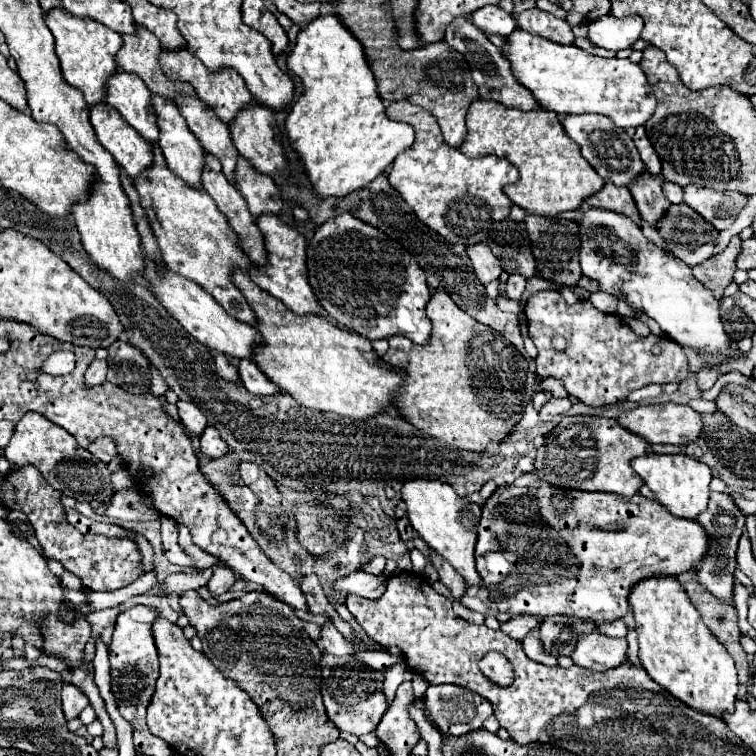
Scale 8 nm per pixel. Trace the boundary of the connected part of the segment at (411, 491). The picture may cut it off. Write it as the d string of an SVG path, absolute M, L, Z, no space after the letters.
M405 481L401 487L401 499L407 509L407 517L417 531L417 535L439 555L443 555L453 569L461 573L465 583L479 583L475 571L475 539L477 539L477 523L481 519L481 507L471 503L465 497L459 497L449 483L443 481Z

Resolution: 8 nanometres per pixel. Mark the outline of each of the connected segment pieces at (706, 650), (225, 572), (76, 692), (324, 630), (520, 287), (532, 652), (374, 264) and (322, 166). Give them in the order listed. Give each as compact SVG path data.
M675 577L643 579L629 595L639 633L639 659L649 677L679 701L705 715L721 717L733 713L737 701L737 671L725 647L701 623L697 609L689 603Z
M213 567L213 571L215 573L213 573L211 581L207 583L207 589L209 589L209 593L213 593L213 597L217 597L217 595L225 593L235 583L235 573L229 567L223 567L223 569Z
M63 683L61 699L63 699L63 713L65 713L67 721L75 719L89 705L87 695L81 689L77 689L75 685L69 685L69 683Z
M327 623L321 627L319 639L315 641L321 653L333 653L333 655L355 655L359 651L371 651L371 647L365 643L365 639L357 633L351 637L341 635L333 623Z
M509 275L507 285L505 285L505 297L507 299L519 299L525 291L525 277L523 275Z
M539 629L531 631L531 633L523 639L523 649L525 649L525 653L527 653L529 659L533 659L533 661L537 661L537 663L541 663L541 665L549 665L549 667L555 667L555 665L557 665L557 659L551 657L551 655L547 655L547 653L543 651L541 641L539 641Z
M341 213L323 223L307 245L309 285L331 319L361 337L389 339L403 335L425 345L431 321L425 315L431 291L425 273L415 259L379 229L363 223L351 213Z
M321 15L299 31L297 43L287 55L287 67L297 77L301 77L303 93L287 115L285 129L291 149L301 159L301 167L309 177L311 187L315 187L319 199L345 197L357 189L363 189L413 143L415 133L409 125L387 119L385 105L377 95L377 83L363 55L363 47L337 19L337 15Z

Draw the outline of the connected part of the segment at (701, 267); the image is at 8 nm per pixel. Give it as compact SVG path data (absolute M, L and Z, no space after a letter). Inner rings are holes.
M735 235L731 237L731 243L727 245L727 249L711 259L707 259L705 263L699 263L697 267L693 267L693 275L699 283L703 283L715 299L723 297L723 289L731 283L733 273L735 273L735 257L737 251L741 249L741 239Z

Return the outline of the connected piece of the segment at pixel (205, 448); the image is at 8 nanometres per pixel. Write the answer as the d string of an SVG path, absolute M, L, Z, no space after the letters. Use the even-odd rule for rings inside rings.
M207 427L201 435L201 451L211 459L217 459L217 457L223 457L229 449L227 449L227 443L221 439L219 431L215 427Z

